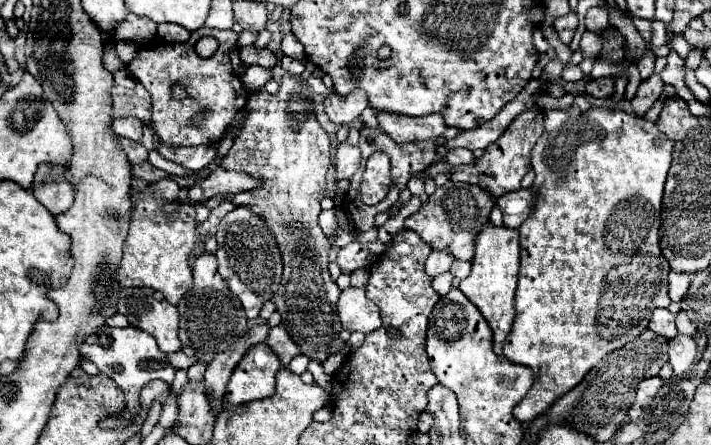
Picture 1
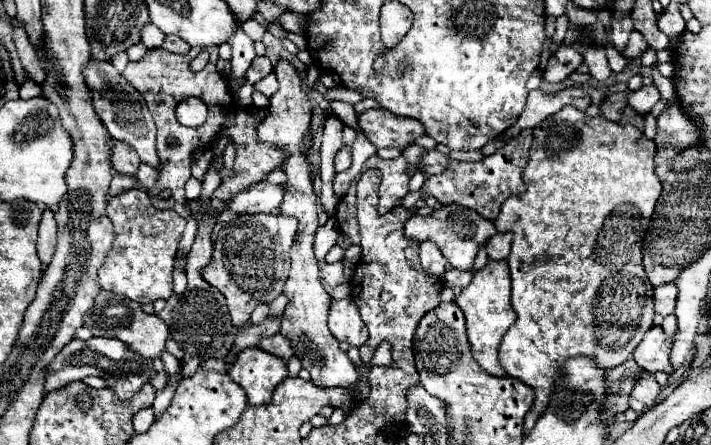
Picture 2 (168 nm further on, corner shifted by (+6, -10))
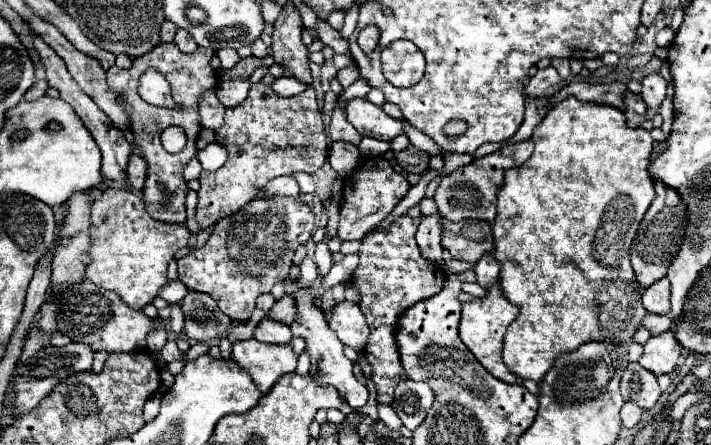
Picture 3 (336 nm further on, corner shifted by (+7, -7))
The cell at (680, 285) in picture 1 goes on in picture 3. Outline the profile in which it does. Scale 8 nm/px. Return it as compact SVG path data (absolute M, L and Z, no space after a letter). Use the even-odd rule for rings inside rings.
M662 278L648 286L642 294L642 304L652 314L670 314L670 282Z

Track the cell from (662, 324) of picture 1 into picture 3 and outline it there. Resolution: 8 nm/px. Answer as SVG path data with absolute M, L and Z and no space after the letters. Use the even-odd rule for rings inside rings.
M668 330L648 338L648 342L644 344L644 354L640 356L638 362L652 374L660 376L674 372L680 356L682 356L682 346L676 340L674 332Z

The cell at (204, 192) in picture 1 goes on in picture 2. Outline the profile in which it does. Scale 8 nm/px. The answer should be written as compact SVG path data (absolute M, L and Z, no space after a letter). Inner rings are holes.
M257 183L251 187L251 191L239 193L231 203L227 205L231 211L237 213L279 213L279 205L283 201L285 187L283 185L271 185L271 183Z

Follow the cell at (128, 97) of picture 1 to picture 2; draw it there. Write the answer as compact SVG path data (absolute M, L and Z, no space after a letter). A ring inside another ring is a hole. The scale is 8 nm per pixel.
M91 59L87 67L83 67L85 83L91 89L93 107L103 121L103 125L109 129L109 135L115 141L129 143L143 163L149 163L157 167L157 153L155 153L155 123L147 109L147 103L143 103L143 97L115 71L115 67L109 61L97 61Z

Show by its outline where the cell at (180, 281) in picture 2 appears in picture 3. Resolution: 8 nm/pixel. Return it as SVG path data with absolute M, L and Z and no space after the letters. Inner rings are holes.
M170 304L170 330L176 334L176 338L180 338L182 318L184 318L184 312L182 312L180 304Z

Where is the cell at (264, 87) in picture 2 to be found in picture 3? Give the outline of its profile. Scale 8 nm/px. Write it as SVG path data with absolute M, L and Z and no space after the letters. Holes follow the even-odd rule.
M280 76L280 78L276 78L270 84L270 88L274 88L274 92L280 94L280 96L296 96L296 94L300 94L300 92L306 90L306 86L302 86L302 82L294 80L292 76Z

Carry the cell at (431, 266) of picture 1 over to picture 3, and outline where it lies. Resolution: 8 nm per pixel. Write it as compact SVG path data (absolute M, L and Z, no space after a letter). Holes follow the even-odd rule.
M440 214L422 216L422 222L420 222L418 232L416 232L416 242L418 242L418 248L420 248L422 256L424 256L428 262L442 264L442 246L440 246L440 238L442 238Z

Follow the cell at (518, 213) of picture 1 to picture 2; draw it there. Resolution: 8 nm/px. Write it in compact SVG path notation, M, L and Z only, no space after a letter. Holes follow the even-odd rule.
M497 233L485 245L491 261L507 261L511 249L511 233Z

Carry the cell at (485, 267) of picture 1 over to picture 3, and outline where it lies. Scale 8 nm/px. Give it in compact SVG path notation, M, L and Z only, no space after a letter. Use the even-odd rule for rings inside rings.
M500 282L486 288L484 298L472 298L470 302L462 304L462 320L460 320L460 338L470 348L470 352L478 358L478 362L494 376L504 382L518 382L518 378L504 368L502 362L502 338L508 328L508 324L518 316L518 308L510 304L502 292Z

